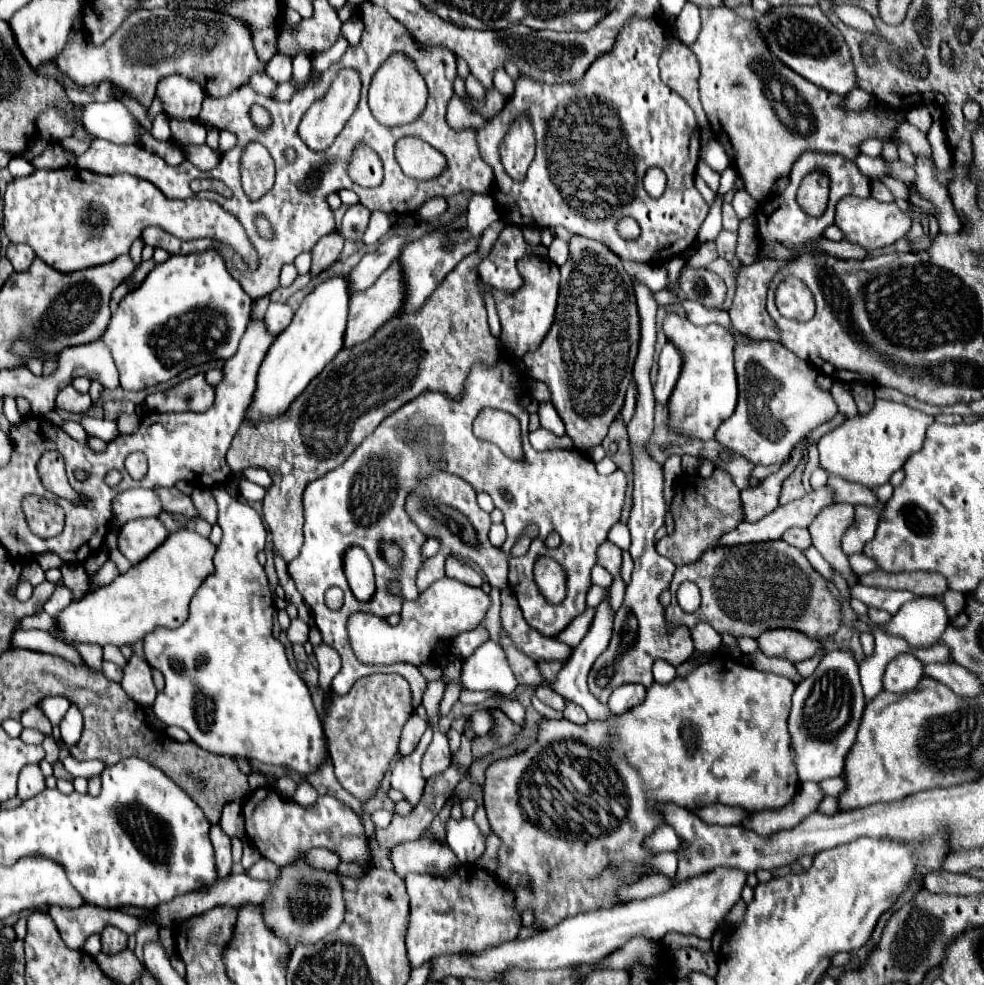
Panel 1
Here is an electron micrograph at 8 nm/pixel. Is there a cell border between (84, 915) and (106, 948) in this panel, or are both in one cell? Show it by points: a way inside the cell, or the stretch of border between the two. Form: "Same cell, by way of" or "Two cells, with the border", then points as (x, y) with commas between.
Two cells, with the border (101, 935), (101, 932), (107, 926), (119, 928), (119, 930), (128, 935)

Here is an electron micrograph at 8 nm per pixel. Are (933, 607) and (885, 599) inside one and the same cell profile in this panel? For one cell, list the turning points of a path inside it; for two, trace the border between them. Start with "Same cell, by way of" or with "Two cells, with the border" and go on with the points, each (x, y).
Two cells, with the border (892, 615), (895, 615), (903, 607), (903, 604), (911, 602), (911, 600), (915, 600), (915, 598), (918, 597), (918, 595)

